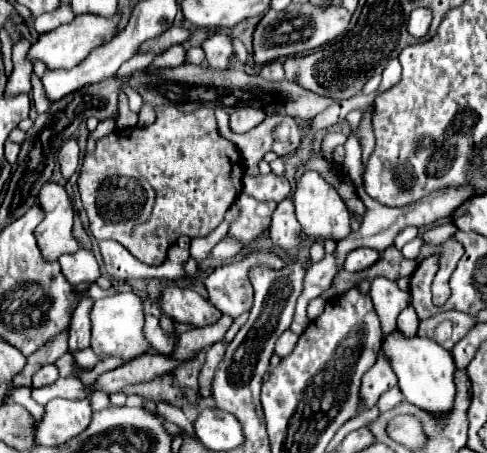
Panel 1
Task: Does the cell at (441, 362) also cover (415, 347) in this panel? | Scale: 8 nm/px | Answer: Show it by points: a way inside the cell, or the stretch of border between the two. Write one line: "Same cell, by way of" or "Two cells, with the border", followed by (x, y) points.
Same cell, by way of (428, 352)

